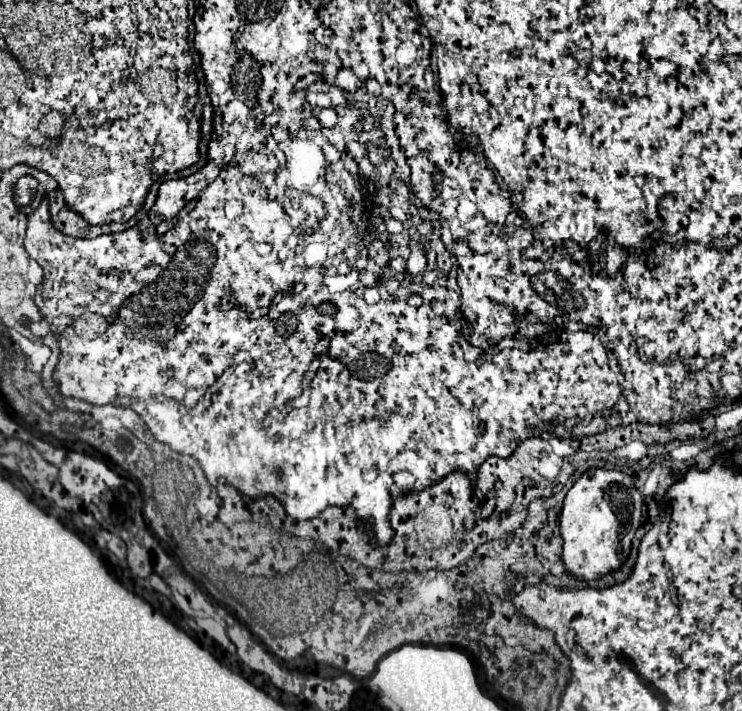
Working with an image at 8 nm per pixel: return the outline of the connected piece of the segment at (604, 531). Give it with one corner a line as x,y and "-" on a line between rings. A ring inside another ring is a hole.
592,469
584,473
568,491
560,515
560,533
564,541
562,561
566,573
582,581
596,581
616,573
630,557
632,539
642,523
642,495
630,475
622,471

